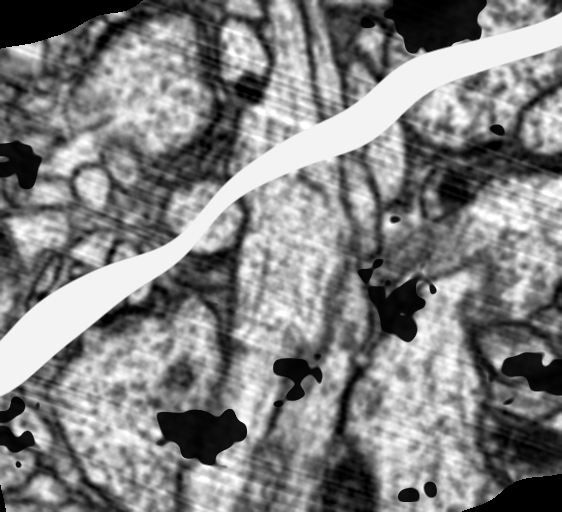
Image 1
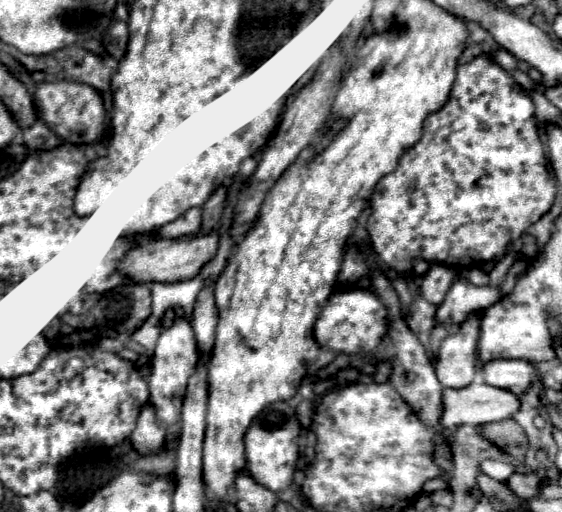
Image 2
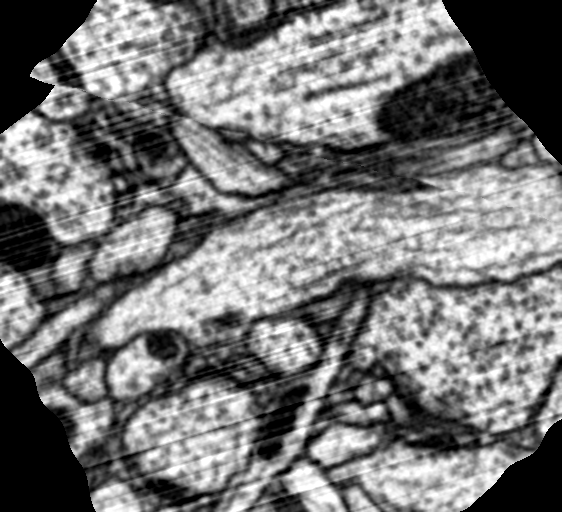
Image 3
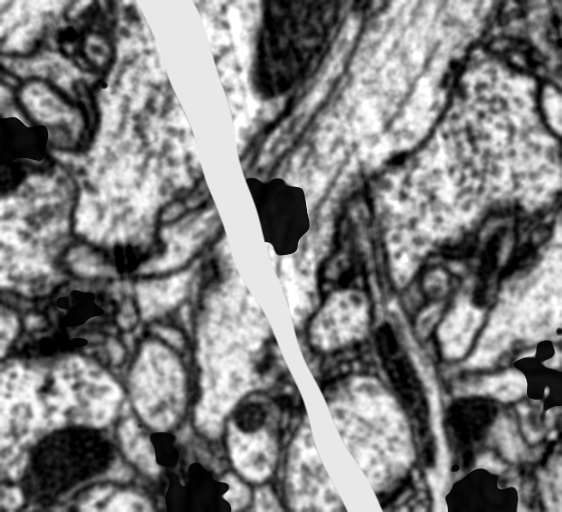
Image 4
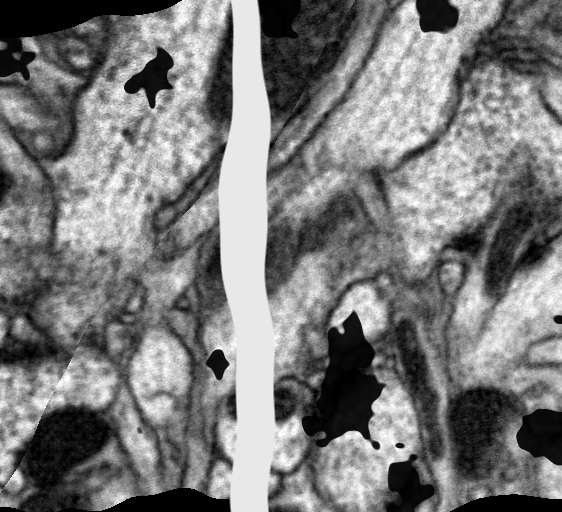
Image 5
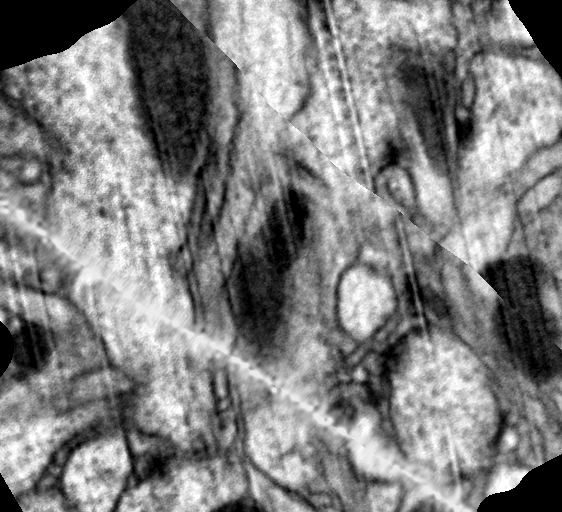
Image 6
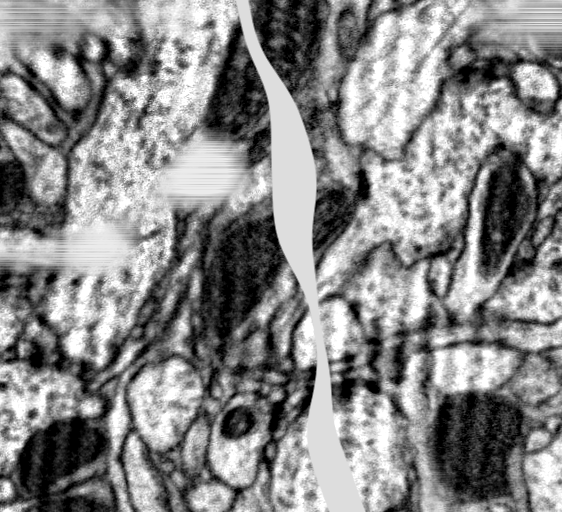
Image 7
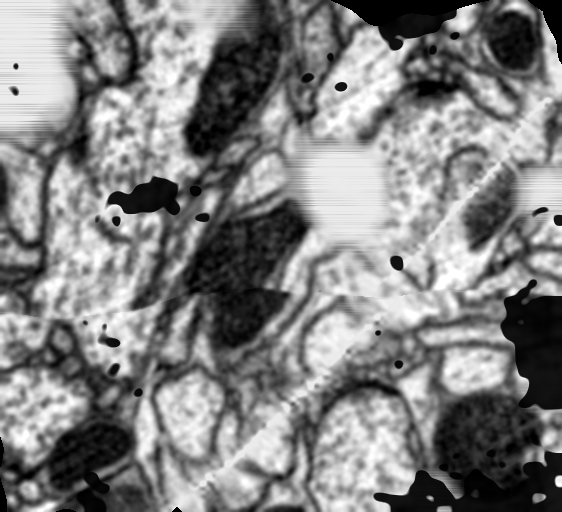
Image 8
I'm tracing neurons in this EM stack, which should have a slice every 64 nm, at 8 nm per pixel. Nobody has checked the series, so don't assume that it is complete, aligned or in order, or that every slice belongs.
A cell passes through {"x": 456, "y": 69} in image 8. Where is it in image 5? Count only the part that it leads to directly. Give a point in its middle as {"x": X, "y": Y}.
{"x": 561, "y": 98}

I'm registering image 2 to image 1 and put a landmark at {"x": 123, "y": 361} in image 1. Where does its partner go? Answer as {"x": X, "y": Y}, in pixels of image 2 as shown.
{"x": 468, "y": 216}

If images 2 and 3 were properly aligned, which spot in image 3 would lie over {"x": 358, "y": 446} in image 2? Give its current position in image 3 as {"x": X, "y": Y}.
{"x": 200, "y": 426}

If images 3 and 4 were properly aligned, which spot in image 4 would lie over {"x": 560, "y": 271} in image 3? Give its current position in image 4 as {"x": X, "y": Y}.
{"x": 477, "y": 52}

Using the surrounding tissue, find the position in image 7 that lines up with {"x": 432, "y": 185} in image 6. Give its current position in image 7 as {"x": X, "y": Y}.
{"x": 466, "y": 295}

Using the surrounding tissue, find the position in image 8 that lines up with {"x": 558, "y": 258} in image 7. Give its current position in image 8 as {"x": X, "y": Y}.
{"x": 542, "y": 254}

